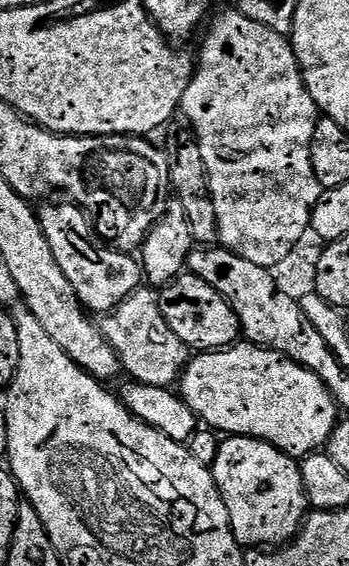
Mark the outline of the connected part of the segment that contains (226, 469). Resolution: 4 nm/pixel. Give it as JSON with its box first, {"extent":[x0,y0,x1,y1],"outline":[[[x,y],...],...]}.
{"extent":[212,436,308,549],"outline":[[[226,436],[212,471],[218,492],[226,503],[234,537],[243,549],[285,546],[302,531],[308,515],[308,497],[302,469],[295,457],[255,436]]]}

